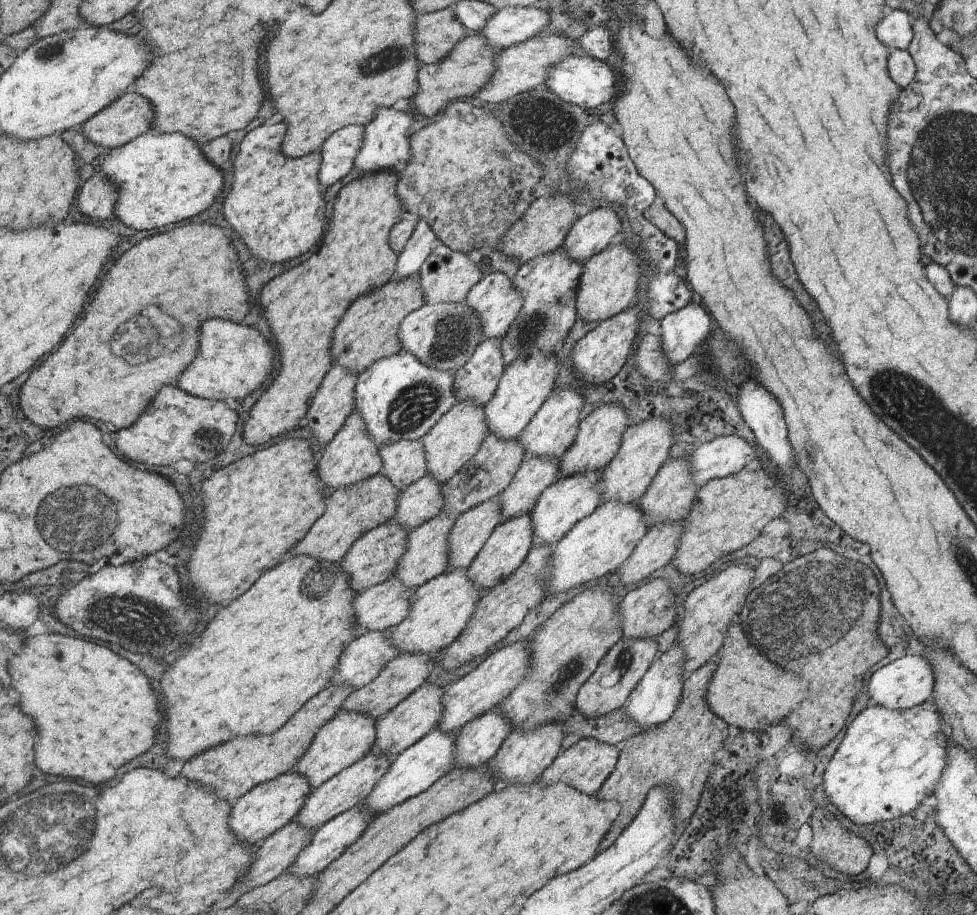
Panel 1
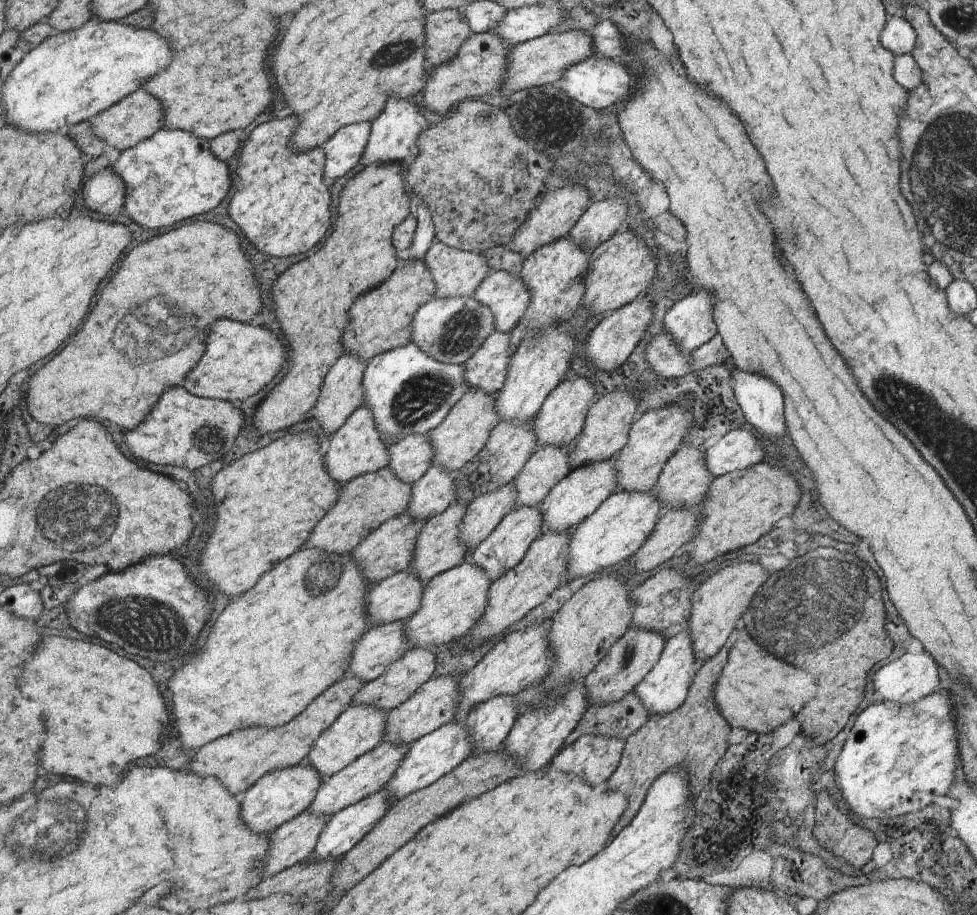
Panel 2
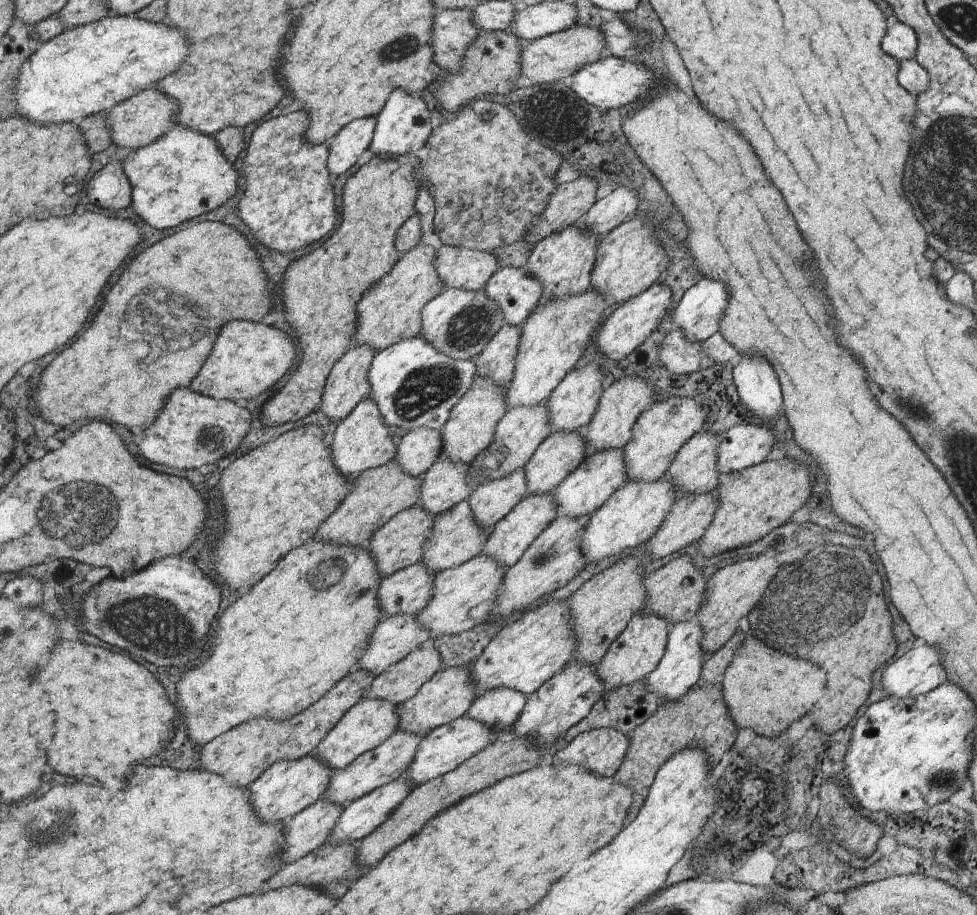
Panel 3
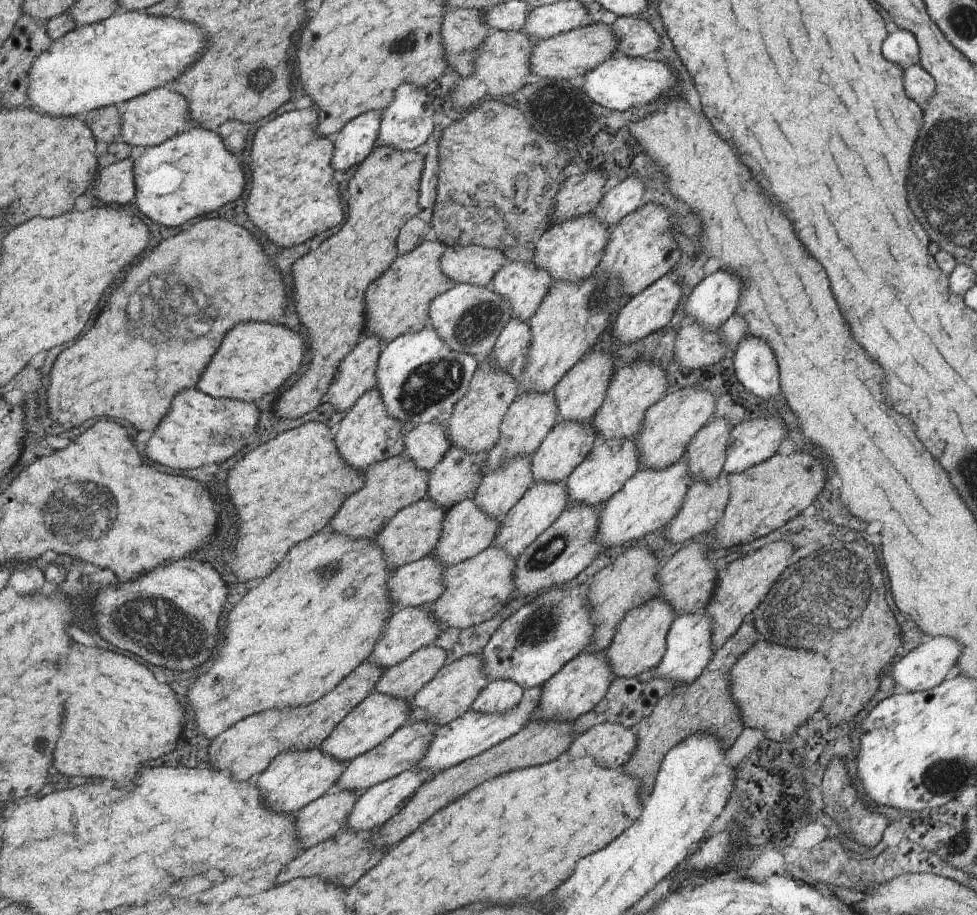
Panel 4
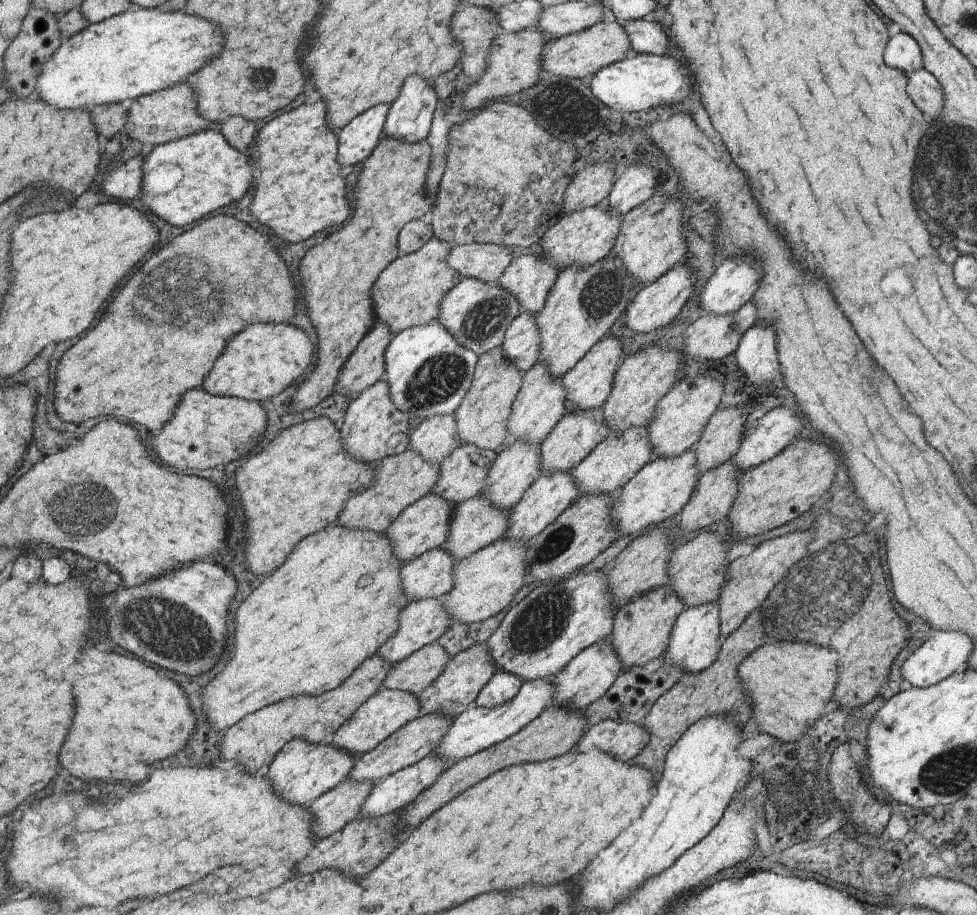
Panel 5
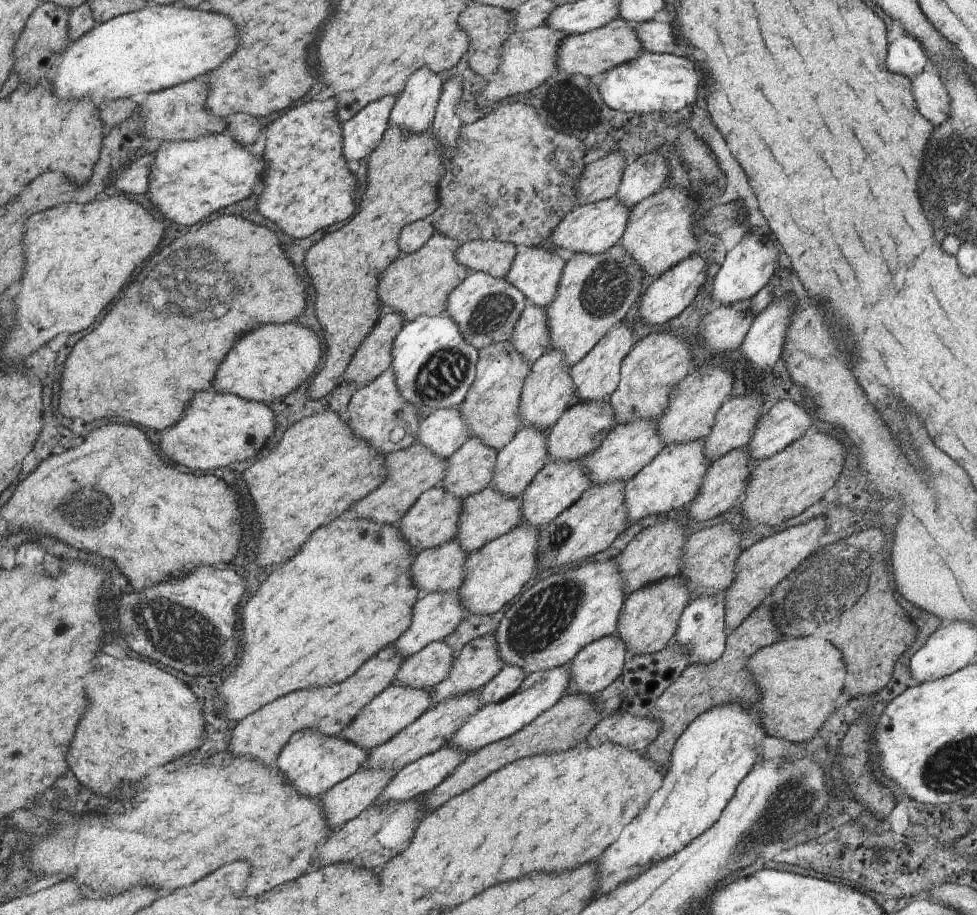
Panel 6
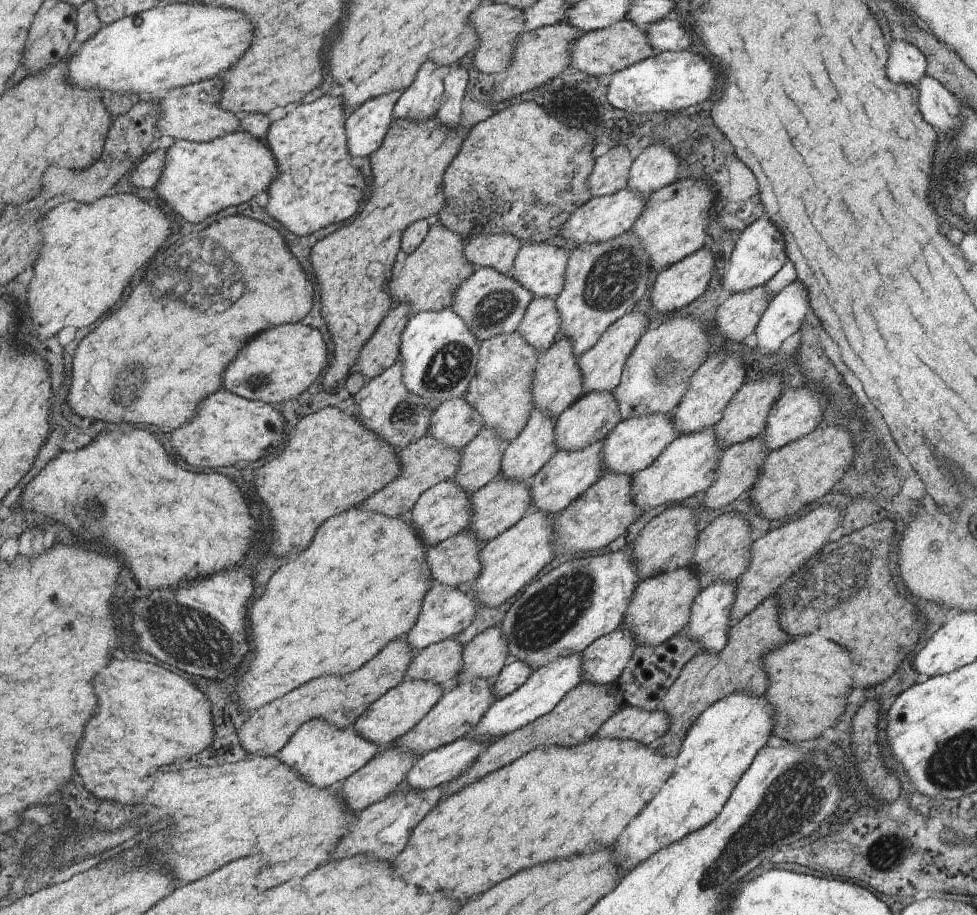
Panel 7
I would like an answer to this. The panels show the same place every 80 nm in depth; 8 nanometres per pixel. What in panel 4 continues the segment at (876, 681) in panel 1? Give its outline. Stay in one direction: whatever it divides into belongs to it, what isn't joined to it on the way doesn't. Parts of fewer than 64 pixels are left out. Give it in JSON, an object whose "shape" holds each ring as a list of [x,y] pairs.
{"shape":[[[946,635],[931,637],[929,641],[919,644],[903,656],[895,664],[892,676],[896,685],[900,684],[910,692],[927,691],[951,677],[958,668],[960,657],[961,644],[955,638]]]}

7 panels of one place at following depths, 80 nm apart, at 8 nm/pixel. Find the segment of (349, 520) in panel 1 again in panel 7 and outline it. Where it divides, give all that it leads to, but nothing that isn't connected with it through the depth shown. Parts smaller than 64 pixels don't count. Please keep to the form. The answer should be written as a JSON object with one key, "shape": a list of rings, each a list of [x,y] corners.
{"shape":[[[424,435],[422,439],[418,439],[416,442],[410,443],[405,449],[398,451],[399,462],[403,466],[402,474],[388,483],[382,490],[366,499],[361,506],[389,517],[407,517],[424,491],[430,487],[435,487],[439,482],[454,478],[459,471],[460,463],[462,463],[461,452],[462,450],[459,451],[441,443],[432,435]]]}

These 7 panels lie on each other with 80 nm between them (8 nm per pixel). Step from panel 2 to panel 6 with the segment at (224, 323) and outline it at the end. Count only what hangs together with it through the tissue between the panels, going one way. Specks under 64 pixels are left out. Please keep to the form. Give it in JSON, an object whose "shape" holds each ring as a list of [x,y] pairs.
{"shape":[[[268,324],[248,332],[236,350],[223,360],[216,374],[214,391],[232,393],[249,401],[271,403],[290,395],[300,384],[310,382],[316,366],[322,358],[322,346],[318,336],[300,324]]]}

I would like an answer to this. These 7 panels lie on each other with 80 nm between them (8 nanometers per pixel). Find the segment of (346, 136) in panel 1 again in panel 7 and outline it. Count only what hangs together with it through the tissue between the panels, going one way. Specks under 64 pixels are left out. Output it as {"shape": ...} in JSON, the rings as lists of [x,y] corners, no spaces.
{"shape":[[[395,90],[368,99],[358,110],[350,112],[346,129],[352,156],[370,156],[379,150],[395,120],[395,104],[402,96],[402,91]]]}

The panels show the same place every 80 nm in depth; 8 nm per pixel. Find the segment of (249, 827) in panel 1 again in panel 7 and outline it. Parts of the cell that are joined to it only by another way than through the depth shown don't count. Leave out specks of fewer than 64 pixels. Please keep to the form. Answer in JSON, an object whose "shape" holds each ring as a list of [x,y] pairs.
{"shape":[[[312,719],[291,736],[290,742],[277,757],[295,768],[310,784],[322,788],[338,786],[366,763],[370,763],[380,749],[375,742],[360,736],[354,726],[339,729],[327,720]]]}

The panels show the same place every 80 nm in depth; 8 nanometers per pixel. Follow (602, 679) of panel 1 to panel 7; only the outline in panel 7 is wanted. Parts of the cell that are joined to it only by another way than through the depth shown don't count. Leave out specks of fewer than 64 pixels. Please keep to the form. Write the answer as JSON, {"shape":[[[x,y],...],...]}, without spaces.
{"shape":[[[691,566],[675,568],[640,580],[620,628],[633,632],[637,644],[659,645],[682,632],[688,624],[692,603],[702,591],[701,582]]]}

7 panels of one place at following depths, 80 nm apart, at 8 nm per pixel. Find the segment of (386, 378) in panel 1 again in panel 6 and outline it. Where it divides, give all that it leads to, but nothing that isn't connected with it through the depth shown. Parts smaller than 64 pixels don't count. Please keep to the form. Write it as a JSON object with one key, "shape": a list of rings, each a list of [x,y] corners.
{"shape":[[[447,311],[436,316],[420,315],[417,319],[406,322],[393,344],[392,356],[391,367],[401,395],[425,416],[443,408],[460,406],[467,398],[471,384],[475,382],[475,370],[479,362],[479,350],[464,338],[461,326]]]}

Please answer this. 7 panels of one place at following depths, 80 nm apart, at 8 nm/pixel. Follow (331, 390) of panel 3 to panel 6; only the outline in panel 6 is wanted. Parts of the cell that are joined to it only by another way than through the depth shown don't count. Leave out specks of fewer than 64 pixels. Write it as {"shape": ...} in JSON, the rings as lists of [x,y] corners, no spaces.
{"shape":[[[386,310],[355,352],[343,380],[354,381],[360,387],[382,375],[393,363],[393,344],[403,325],[403,316],[399,312]]]}

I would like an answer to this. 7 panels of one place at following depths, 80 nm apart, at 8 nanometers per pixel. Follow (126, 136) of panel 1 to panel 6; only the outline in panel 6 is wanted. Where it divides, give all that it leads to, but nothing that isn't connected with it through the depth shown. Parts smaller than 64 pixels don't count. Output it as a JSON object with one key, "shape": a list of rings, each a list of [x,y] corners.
{"shape":[[[202,78],[192,79],[184,84],[151,93],[138,106],[138,114],[145,120],[145,133],[148,138],[168,141],[193,141],[210,135],[225,133],[230,118],[213,115],[206,106],[208,100],[208,84]]]}

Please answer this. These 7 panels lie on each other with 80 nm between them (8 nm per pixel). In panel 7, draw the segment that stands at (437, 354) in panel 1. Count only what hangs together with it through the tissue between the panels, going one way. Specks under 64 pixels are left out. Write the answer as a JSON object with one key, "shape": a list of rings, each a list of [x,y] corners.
{"shape":[[[480,267],[458,288],[452,308],[463,317],[467,327],[482,344],[486,339],[518,330],[528,305],[534,299],[533,292],[528,291],[515,277],[498,272],[492,267]]]}

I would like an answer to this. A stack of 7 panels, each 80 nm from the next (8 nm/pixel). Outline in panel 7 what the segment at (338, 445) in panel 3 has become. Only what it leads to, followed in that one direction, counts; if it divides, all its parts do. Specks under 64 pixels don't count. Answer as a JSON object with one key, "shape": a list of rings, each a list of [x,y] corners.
{"shape":[[[398,360],[382,375],[370,379],[355,396],[355,414],[366,428],[386,439],[394,448],[405,449],[410,443],[428,434],[433,407],[424,403],[420,395],[413,393],[403,379],[404,363]]]}

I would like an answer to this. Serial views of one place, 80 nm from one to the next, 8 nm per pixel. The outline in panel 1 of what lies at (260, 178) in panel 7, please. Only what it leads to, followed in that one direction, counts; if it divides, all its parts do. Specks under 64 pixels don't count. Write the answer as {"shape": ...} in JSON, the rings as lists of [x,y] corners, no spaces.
{"shape":[[[181,132],[144,133],[124,146],[111,149],[107,156],[100,154],[94,165],[97,173],[106,175],[117,186],[119,197],[115,206],[115,216],[126,226],[132,226],[136,230],[152,230],[152,228],[156,230],[174,222],[194,218],[204,210],[208,210],[224,188],[224,176],[220,167],[214,166],[204,156],[195,140]]]}

